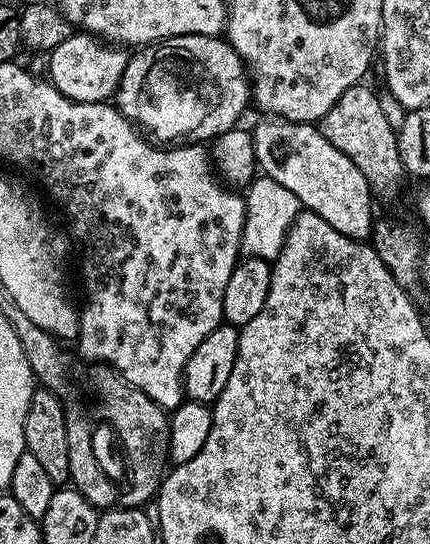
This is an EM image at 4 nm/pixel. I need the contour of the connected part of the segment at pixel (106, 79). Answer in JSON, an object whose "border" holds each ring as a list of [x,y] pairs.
{"border":[[[72,34],[49,52],[51,58],[47,64],[48,70],[51,71],[49,82],[70,100],[90,104],[110,101],[119,89],[121,76],[125,74],[129,59],[128,53],[123,52],[126,51],[122,47],[100,42],[90,34]]]}

